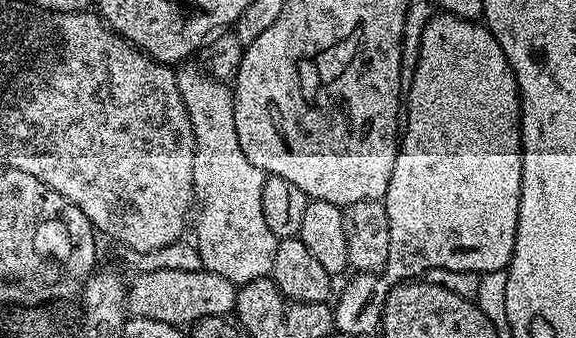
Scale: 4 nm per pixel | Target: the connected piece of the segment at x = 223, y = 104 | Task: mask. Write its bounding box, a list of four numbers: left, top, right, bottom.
[176,64,280,286]

